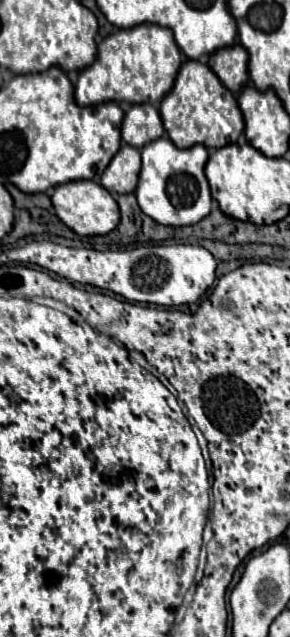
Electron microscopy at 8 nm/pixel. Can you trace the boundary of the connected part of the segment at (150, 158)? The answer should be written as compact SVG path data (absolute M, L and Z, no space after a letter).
M161 136L147 144L147 148L141 148L141 156L143 168L139 172L135 196L147 216L163 226L189 226L197 224L211 212L211 190L203 172L209 158L205 146L197 144L181 150L167 136Z

